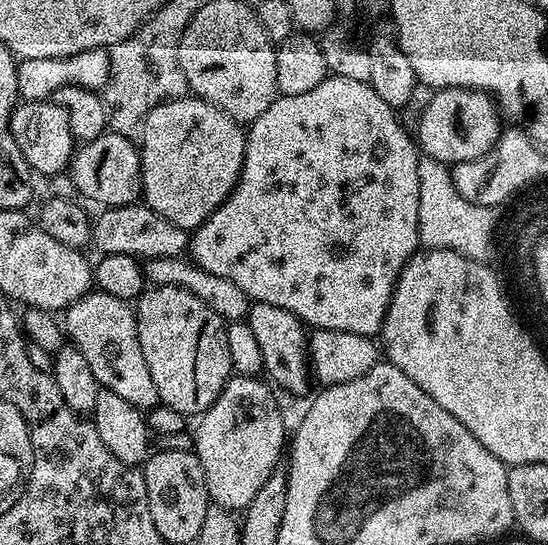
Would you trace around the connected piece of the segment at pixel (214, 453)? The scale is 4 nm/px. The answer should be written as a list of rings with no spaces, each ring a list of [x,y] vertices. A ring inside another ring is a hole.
[[[233,375],[218,399],[202,413],[204,424],[194,428],[194,451],[206,474],[208,499],[233,514],[250,506],[266,478],[278,471],[276,463],[281,463],[286,448],[284,416],[271,391],[263,379]]]

